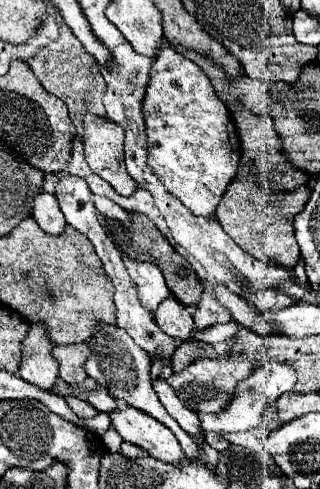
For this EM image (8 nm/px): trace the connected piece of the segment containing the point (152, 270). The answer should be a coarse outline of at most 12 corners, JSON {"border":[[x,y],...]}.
{"border":[[122,254],[140,302],[156,312],[170,296],[158,266]]}

